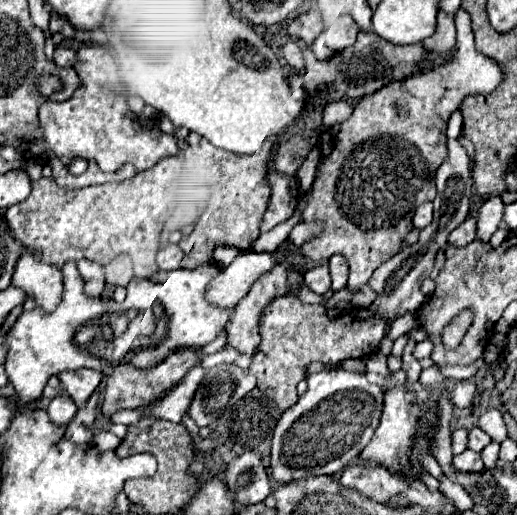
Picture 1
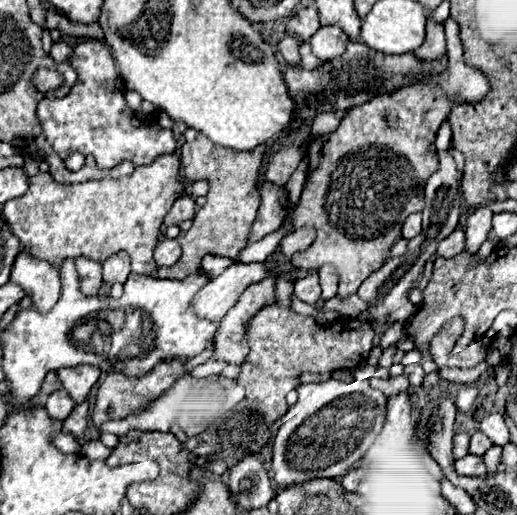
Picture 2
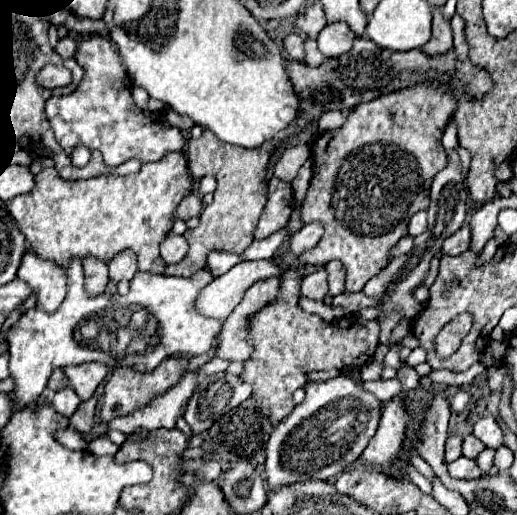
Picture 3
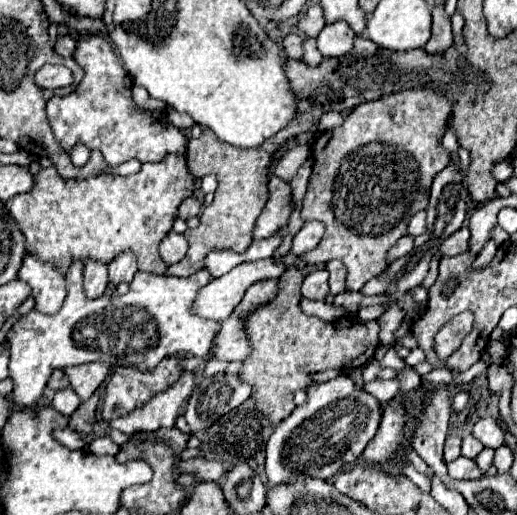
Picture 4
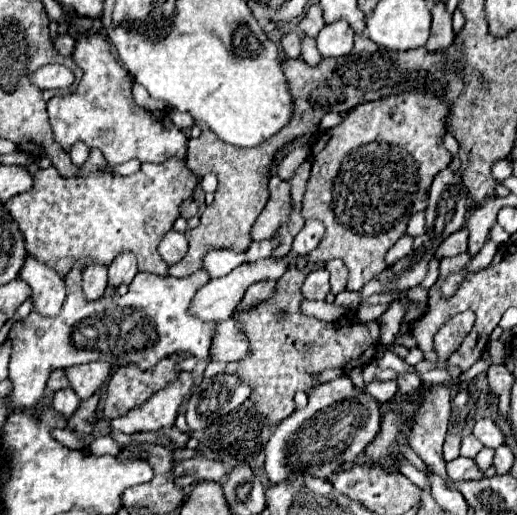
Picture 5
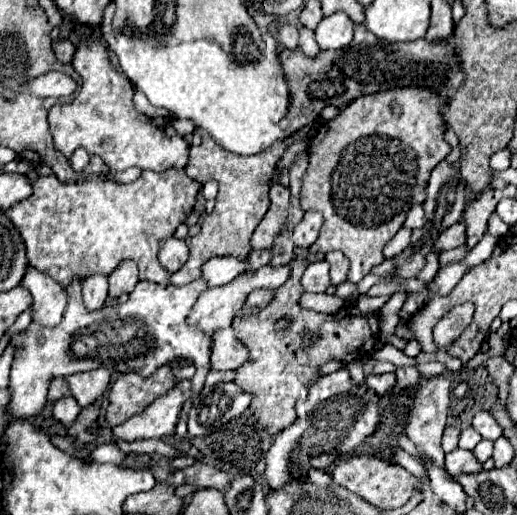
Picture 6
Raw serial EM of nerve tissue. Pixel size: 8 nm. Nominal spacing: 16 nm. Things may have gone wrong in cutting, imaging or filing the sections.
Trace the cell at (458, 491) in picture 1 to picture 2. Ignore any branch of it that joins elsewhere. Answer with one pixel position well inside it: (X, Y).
(458, 497)

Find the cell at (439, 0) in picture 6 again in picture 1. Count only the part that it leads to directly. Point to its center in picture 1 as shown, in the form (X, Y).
(442, 42)

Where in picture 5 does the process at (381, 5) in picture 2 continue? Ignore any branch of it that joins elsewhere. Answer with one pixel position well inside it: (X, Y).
(402, 22)

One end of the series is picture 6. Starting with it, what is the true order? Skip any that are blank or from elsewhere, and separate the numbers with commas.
6, 5, 4, 3, 2, 1

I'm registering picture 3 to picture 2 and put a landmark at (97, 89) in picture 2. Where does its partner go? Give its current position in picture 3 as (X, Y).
(104, 86)

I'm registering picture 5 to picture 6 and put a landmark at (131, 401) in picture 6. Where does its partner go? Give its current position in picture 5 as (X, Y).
(130, 393)

